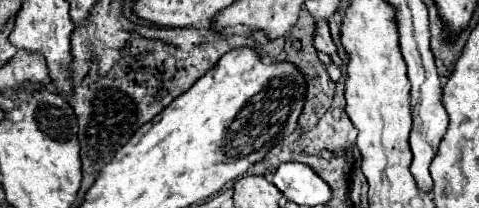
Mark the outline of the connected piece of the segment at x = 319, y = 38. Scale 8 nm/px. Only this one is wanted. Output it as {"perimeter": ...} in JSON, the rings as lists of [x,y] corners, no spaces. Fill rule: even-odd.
{"perimeter":[[[316,20],[316,32],[314,32],[314,48],[326,54],[336,54],[336,46],[332,42],[328,22],[326,20]]]}

